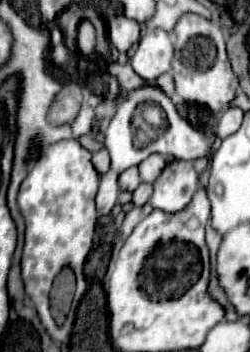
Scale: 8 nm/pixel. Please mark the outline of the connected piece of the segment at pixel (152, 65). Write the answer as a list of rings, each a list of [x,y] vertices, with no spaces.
[[[155,29],[141,37],[131,57],[131,67],[143,79],[153,81],[159,75],[171,71],[171,57],[173,57],[173,41],[169,33],[163,29]]]

